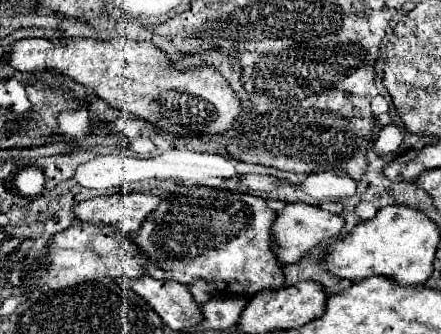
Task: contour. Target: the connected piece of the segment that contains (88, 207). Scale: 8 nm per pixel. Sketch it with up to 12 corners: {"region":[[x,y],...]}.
{"region":[[95,197],[73,207],[83,223],[113,225],[133,237],[159,197]]}

